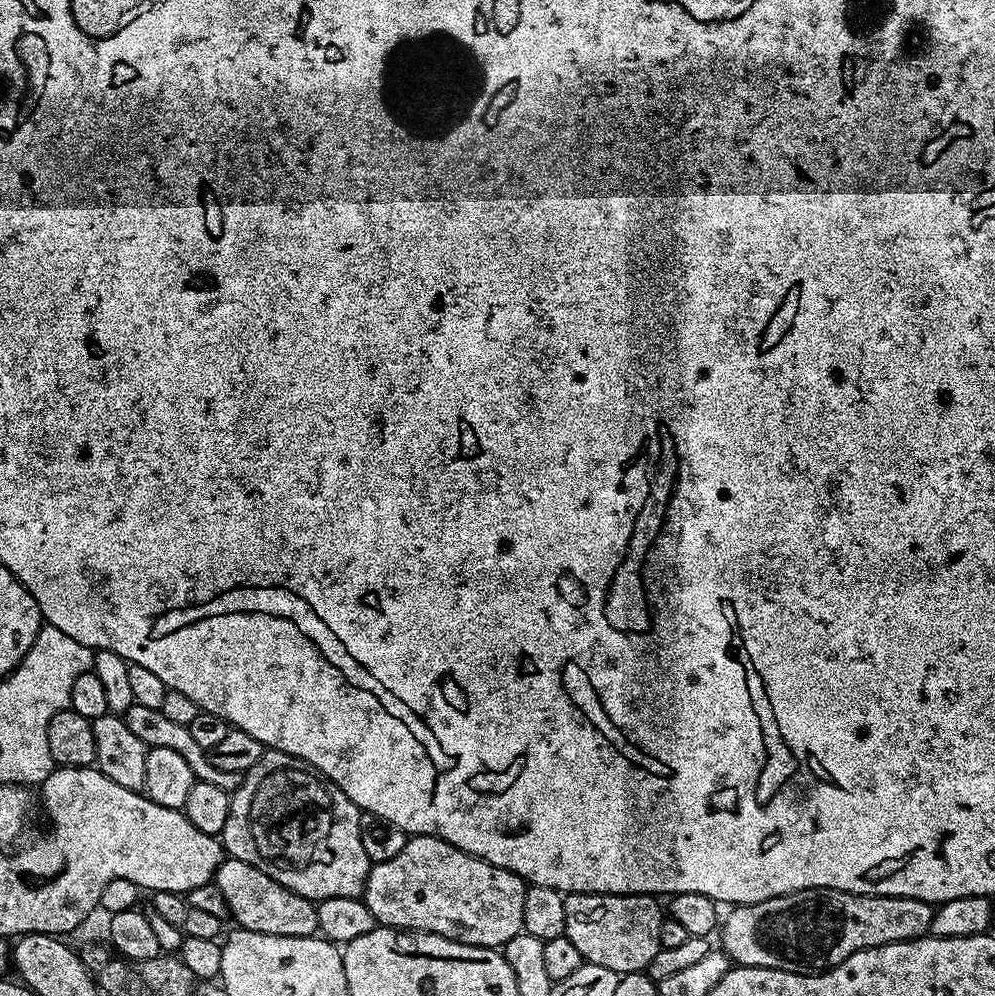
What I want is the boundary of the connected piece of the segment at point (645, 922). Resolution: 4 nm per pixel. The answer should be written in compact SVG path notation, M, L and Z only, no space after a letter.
M573 892L565 895L566 930L564 935L574 942L578 954L585 962L606 966L606 970L625 972L644 972L654 962L654 954L660 949L660 922L662 904L652 894L629 894L626 896L609 896L603 892Z

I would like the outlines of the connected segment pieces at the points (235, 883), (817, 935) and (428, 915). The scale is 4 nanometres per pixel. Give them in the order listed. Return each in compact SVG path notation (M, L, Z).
M228 858L221 863L219 870L216 872L214 882L218 886L218 890L222 890L222 898L226 898L226 906L228 907L229 917L234 921L237 920L239 927L245 932L261 932L262 934L270 934L271 936L315 936L318 932L318 914L316 913L316 904L308 900L304 896L299 896L297 892L291 892L289 888L283 888L278 882L274 882L274 878L270 878L262 870L258 870L254 866L250 866L246 862L235 858Z
M808 888L804 892L791 892L775 896L757 904L737 904L723 917L718 928L719 947L733 965L741 968L773 968L803 976L826 972L867 948L883 944L897 944L918 940L932 930L933 905L924 900L901 896L859 896L853 892L839 892L833 888Z
M412 836L390 862L372 864L364 887L363 902L377 925L410 932L433 932L479 948L503 949L514 934L524 931L522 906L526 881L523 876L479 860L437 836Z

